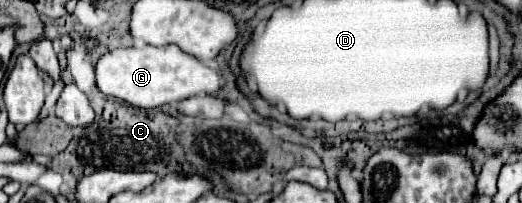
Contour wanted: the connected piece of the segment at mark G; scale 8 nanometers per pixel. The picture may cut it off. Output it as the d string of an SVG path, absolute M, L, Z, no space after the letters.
M175 45L167 47L129 47L129 49L115 49L105 53L95 67L97 87L105 95L113 95L121 101L131 103L133 107L161 107L171 103L181 103L193 95L201 93L217 93L221 89L221 73L193 55L179 51Z

